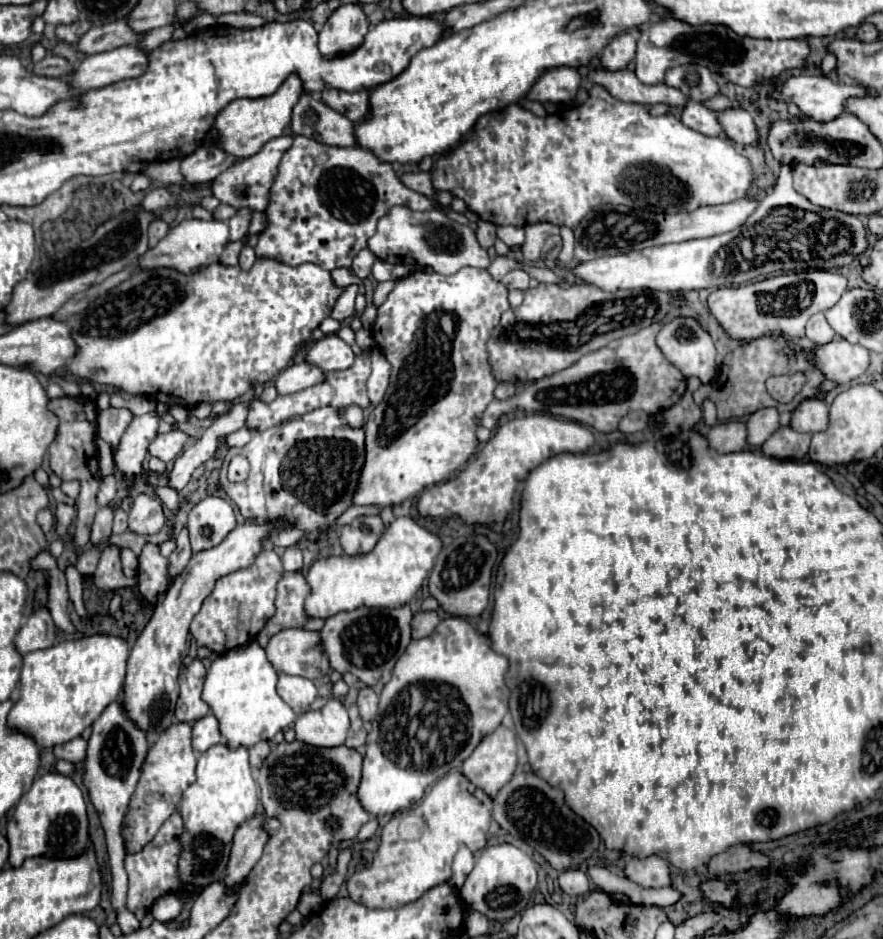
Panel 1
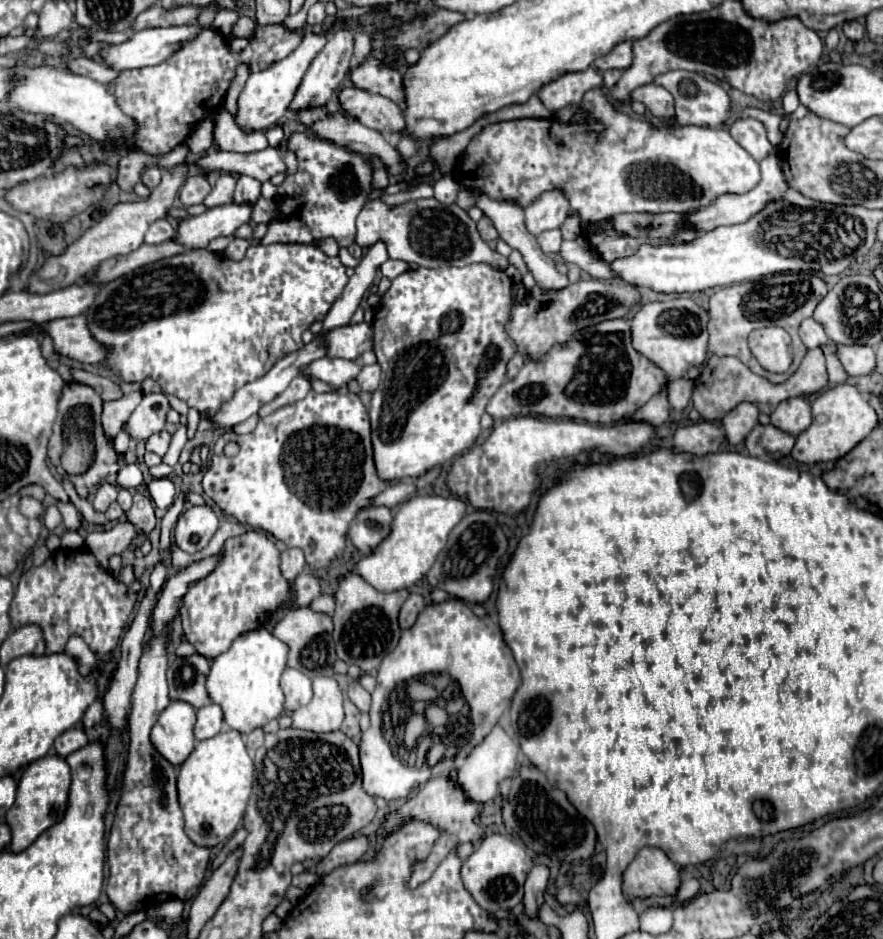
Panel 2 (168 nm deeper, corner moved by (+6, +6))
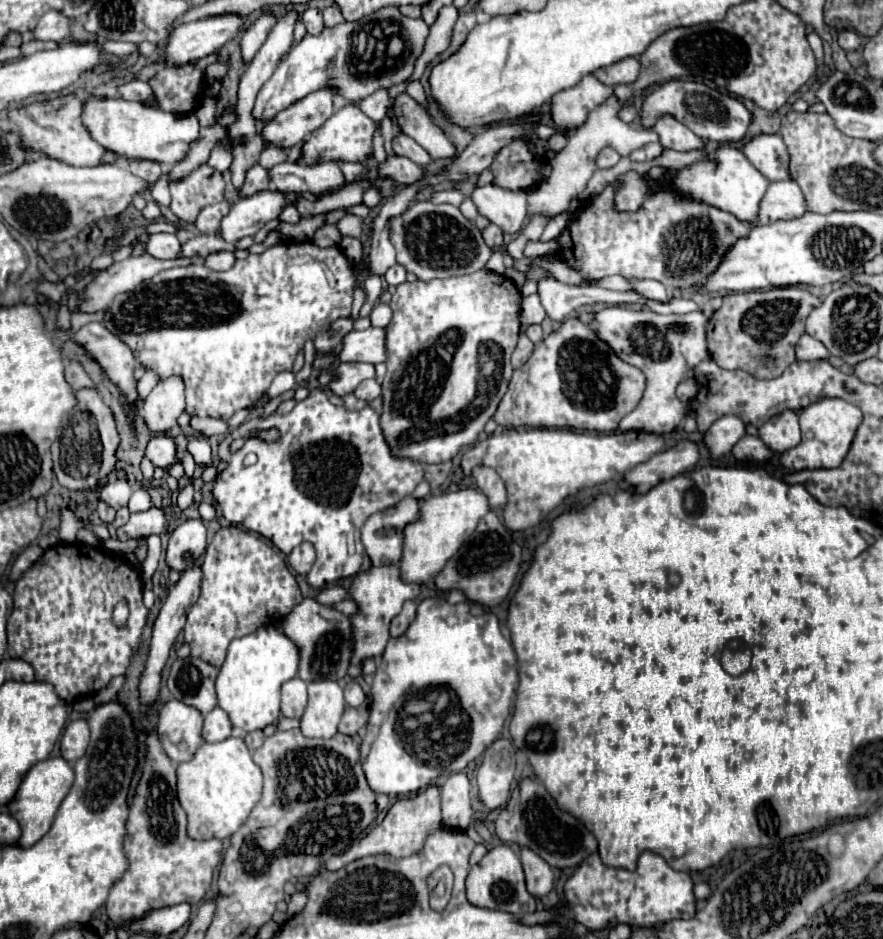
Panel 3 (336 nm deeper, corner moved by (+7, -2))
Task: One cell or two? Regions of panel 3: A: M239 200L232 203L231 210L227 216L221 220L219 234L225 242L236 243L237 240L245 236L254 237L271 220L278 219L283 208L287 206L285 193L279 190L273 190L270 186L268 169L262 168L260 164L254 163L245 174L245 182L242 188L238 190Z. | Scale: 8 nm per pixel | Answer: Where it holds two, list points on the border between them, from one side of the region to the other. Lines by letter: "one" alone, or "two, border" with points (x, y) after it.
A: two, border (270, 189), (263, 189), (239, 198)

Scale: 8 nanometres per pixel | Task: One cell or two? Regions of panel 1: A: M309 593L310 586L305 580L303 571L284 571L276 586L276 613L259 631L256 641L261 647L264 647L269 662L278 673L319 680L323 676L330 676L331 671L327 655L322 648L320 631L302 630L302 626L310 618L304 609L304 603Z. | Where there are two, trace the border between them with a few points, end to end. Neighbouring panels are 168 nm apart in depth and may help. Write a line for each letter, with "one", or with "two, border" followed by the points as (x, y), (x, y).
A: two, border (301, 628), (288, 627), (281, 629), (268, 640), (265, 647)

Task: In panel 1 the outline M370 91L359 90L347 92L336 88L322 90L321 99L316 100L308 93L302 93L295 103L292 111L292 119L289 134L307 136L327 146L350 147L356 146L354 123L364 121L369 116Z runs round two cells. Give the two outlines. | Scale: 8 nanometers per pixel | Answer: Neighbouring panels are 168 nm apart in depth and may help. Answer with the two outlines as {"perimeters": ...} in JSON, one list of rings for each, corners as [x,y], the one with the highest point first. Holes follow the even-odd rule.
{"perimeters":[[[[336,88],[322,90],[321,101],[330,106],[335,112],[339,112],[351,122],[364,121],[369,116],[370,91],[359,90],[347,92]]],[[[302,93],[295,103],[288,132],[313,138],[327,146],[356,146],[354,122],[308,93]]]]}

